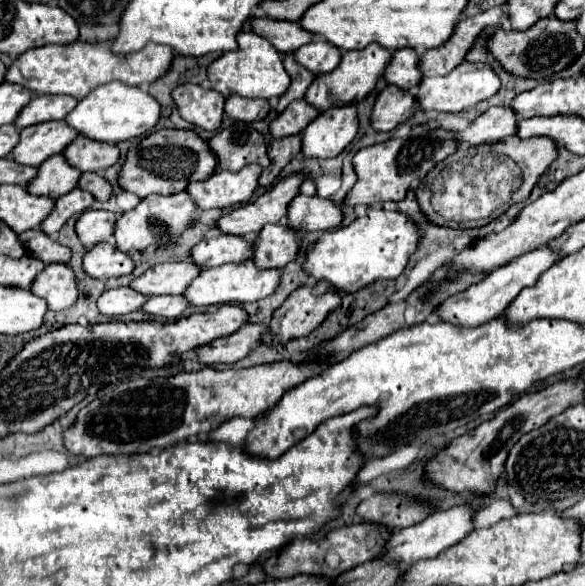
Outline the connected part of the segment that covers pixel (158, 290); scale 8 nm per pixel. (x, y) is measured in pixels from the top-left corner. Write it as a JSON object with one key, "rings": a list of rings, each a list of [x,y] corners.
{"rings":[[[161,263],[147,269],[141,277],[135,277],[129,287],[145,297],[153,295],[181,295],[183,287],[191,283],[199,275],[199,267],[191,267],[191,263]]]}

